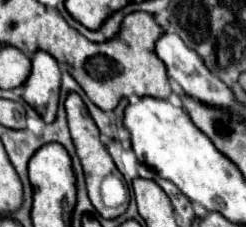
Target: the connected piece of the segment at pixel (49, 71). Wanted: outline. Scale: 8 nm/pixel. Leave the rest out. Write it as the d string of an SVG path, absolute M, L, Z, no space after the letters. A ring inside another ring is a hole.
M35 51L31 57L31 73L23 83L23 99L43 117L43 121L53 121L59 89L61 71L57 61L45 51Z

